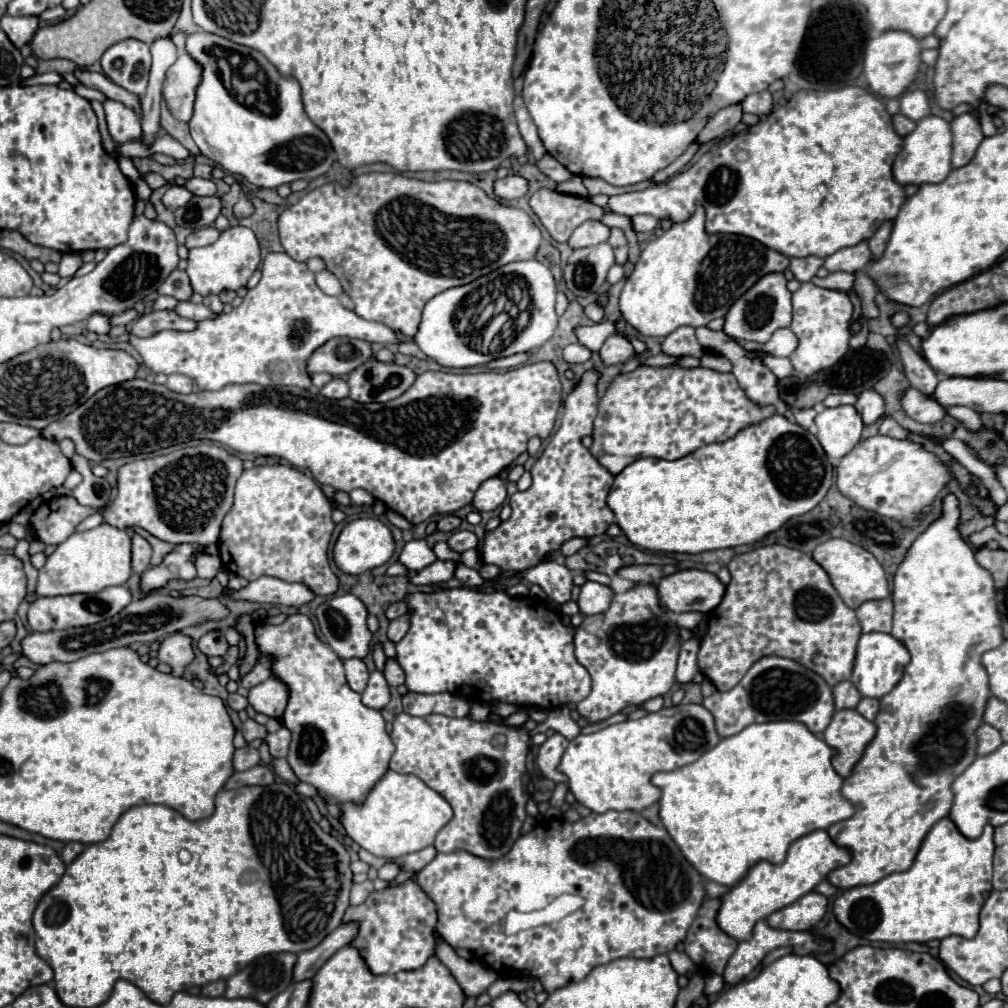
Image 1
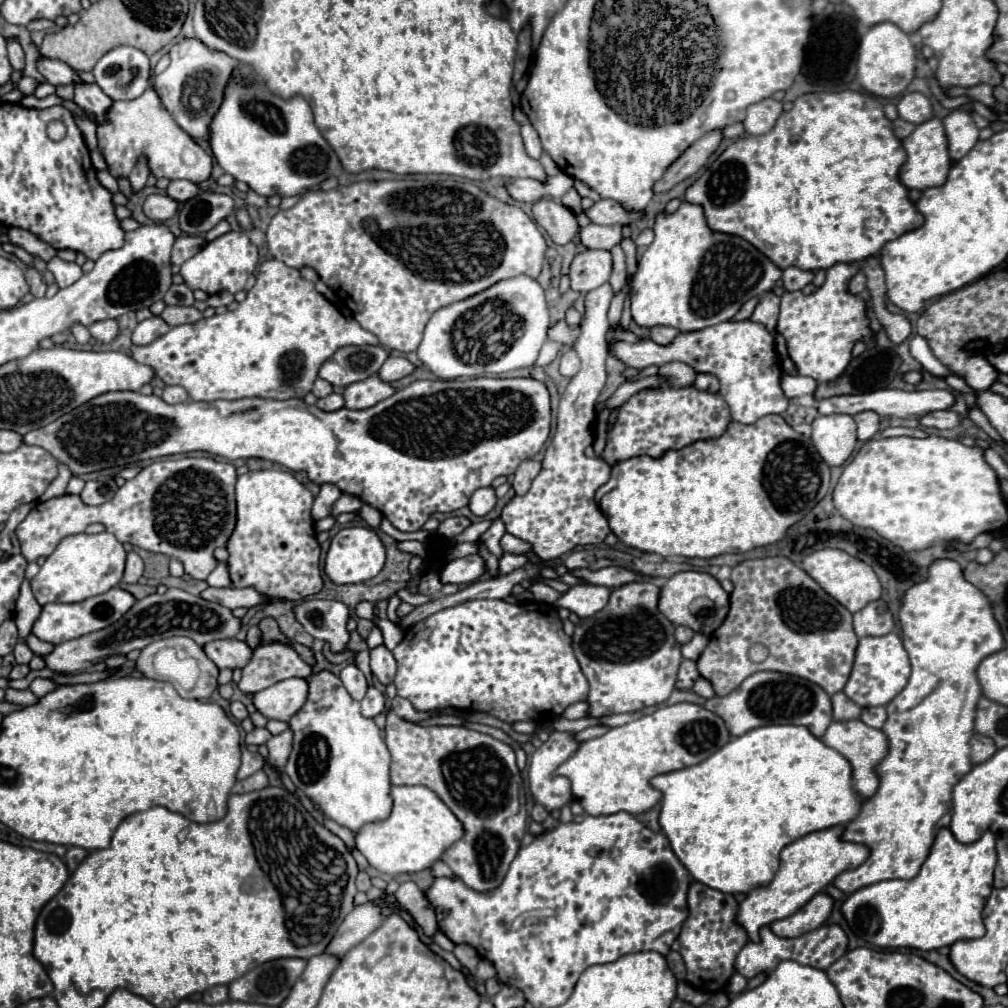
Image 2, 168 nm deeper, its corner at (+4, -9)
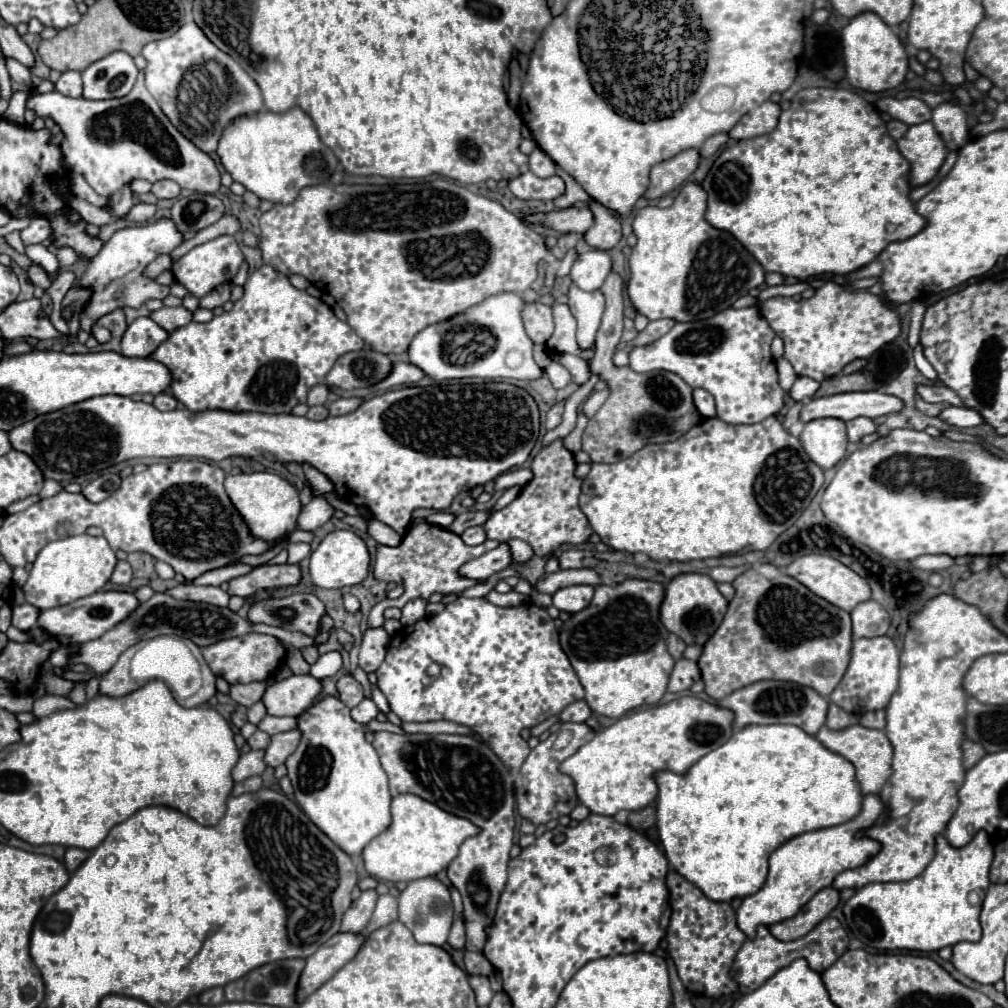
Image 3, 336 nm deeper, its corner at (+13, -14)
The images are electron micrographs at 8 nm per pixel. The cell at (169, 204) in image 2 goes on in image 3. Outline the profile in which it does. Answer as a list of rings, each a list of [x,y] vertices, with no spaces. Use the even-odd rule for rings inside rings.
[[[139,202],[139,204],[135,204],[135,206],[127,212],[127,220],[135,222],[135,224],[141,224],[141,222],[151,220],[153,214],[155,214],[155,206],[153,206],[153,204],[143,204],[143,202]]]

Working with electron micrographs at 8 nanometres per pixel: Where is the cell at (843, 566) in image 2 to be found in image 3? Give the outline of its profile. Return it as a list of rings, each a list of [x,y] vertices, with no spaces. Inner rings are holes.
[[[807,554],[805,558],[797,558],[785,568],[785,572],[791,578],[797,578],[809,590],[813,590],[813,594],[825,598],[827,602],[831,602],[847,612],[851,612],[859,602],[865,602],[871,598],[871,590],[869,590],[869,584],[865,582],[865,578],[861,578],[859,574],[853,574],[853,570],[849,570],[845,564],[837,562],[835,558],[829,558],[823,554]]]

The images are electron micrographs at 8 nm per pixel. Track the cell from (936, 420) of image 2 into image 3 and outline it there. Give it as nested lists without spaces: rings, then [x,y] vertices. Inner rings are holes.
[[[949,406],[945,408],[939,418],[943,418],[945,422],[949,422],[951,426],[957,426],[957,428],[971,428],[971,426],[979,426],[985,422],[985,418],[981,418],[981,414],[977,414],[977,410],[973,408],[967,408],[967,406]]]

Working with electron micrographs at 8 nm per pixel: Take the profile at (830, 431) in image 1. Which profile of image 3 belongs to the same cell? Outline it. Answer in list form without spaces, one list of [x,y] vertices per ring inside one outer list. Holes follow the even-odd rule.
[[[819,418],[807,422],[799,438],[809,458],[823,470],[833,468],[847,450],[845,422],[839,418]]]

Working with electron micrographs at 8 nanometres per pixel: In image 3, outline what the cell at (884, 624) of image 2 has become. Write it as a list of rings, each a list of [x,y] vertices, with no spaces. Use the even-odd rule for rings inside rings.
[[[873,600],[857,604],[851,612],[851,618],[853,618],[853,638],[883,636],[891,624],[887,610]]]

